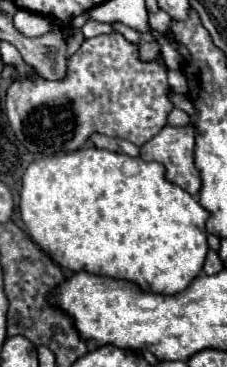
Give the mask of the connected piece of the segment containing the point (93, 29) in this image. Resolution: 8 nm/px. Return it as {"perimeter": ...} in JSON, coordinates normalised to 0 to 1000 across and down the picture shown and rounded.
{"perimeter":[[[388,52],[379,68],[361,74],[361,90],[370,90],[379,106],[388,106],[388,101],[414,101],[414,95],[449,95],[449,90],[493,90],[493,84],[511,84],[493,68],[432,63],[432,57],[405,57],[405,52]]]}

